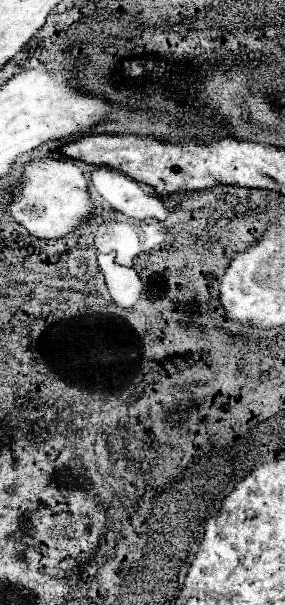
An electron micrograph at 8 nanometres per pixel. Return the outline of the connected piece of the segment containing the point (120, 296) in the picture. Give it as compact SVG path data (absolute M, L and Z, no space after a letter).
M99 254L97 264L105 276L109 294L117 306L131 308L139 300L139 280L133 268L115 262L115 254Z

